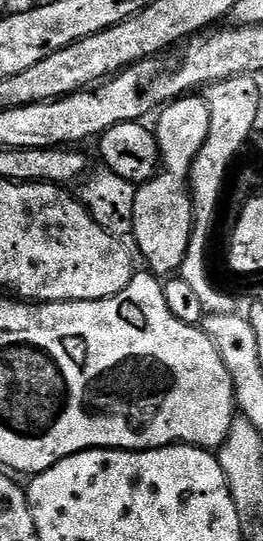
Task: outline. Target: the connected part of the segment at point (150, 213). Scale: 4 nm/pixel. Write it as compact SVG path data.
M191 93L167 103L161 108L157 119L158 127L153 128L153 133L158 139L160 170L137 188L136 209L132 209L132 217L134 240L138 242L137 254L146 258L145 266L153 274L170 277L182 266L185 254L188 253L189 237L194 234L190 170L204 141L208 141L210 110L205 98Z

